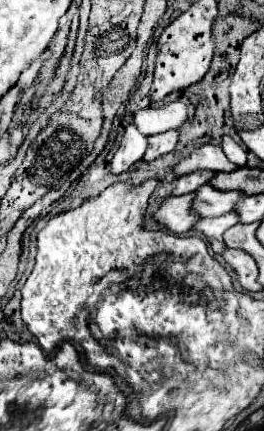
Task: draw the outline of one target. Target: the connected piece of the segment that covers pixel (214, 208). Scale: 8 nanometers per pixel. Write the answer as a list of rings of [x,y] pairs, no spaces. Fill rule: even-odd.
[[[201,186],[199,190],[193,192],[195,202],[191,206],[191,210],[195,210],[195,214],[199,216],[221,216],[225,212],[233,212],[233,204],[239,196],[243,196],[241,192],[221,192],[215,190],[213,186]]]

